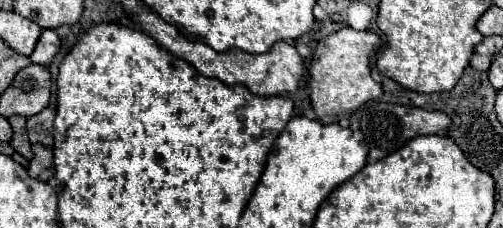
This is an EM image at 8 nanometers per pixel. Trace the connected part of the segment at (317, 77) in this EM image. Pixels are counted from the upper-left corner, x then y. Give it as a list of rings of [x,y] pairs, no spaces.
[[[342,27],[340,31],[320,39],[314,49],[314,61],[308,69],[310,75],[310,101],[322,123],[338,123],[340,119],[350,119],[354,111],[366,101],[378,99],[384,91],[382,85],[372,79],[370,57],[380,47],[380,37],[370,31],[356,31],[352,27]]]

